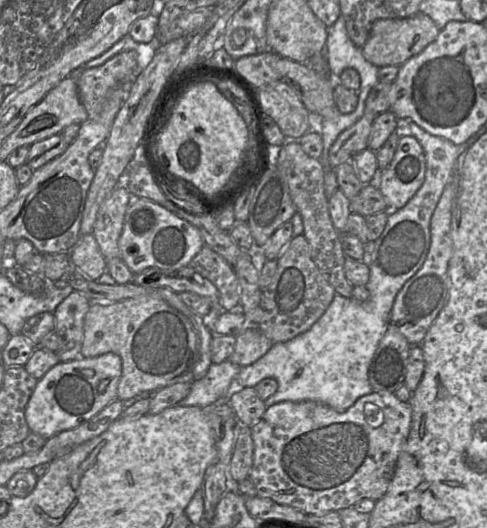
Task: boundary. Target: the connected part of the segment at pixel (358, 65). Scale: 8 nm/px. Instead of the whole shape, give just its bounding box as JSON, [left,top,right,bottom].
[325,16,379,123]

